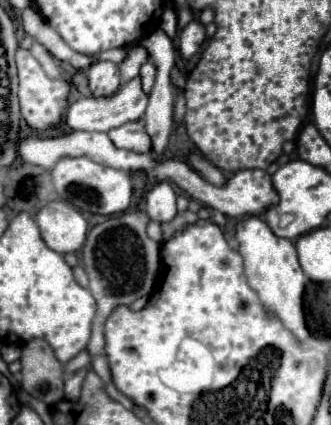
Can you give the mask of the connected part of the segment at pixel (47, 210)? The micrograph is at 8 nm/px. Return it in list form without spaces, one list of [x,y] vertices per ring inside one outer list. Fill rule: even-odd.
[[[52,201],[44,205],[36,215],[36,223],[44,243],[56,253],[76,253],[86,241],[88,223],[66,201]]]

